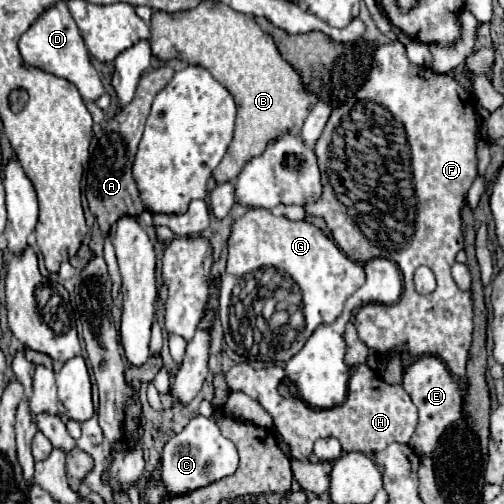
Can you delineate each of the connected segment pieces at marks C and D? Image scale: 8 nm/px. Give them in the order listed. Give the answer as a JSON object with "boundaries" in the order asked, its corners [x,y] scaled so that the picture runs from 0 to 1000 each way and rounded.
{"boundaries":[[[[389,825],[373,837],[373,845],[341,865],[317,901],[317,933],[321,933],[321,956],[329,960],[337,980],[365,980],[385,968],[413,964],[417,956],[429,956],[437,948],[448,948],[464,940],[472,929],[472,897],[460,873],[452,873],[433,841],[421,829]]],[[[115,4],[103,16],[95,16],[40,75],[36,83],[40,107],[48,115],[52,127],[71,131],[87,143],[99,143],[107,151],[131,155],[139,159],[155,179],[159,190],[167,194],[167,202],[179,198],[194,198],[206,187],[206,171],[198,163],[198,151],[190,143],[190,135],[179,123],[179,107],[175,95],[159,71],[159,60],[151,52],[151,44],[143,40],[143,28],[135,24],[131,4]]]]}

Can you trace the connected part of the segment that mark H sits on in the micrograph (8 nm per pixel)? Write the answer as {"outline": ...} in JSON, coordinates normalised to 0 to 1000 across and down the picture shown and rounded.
{"outline":[[[490,718],[468,722],[448,738],[448,758],[456,774],[476,774],[492,782],[500,794],[508,794],[512,802],[520,802],[520,810],[540,825],[548,857],[575,885],[583,913],[607,913],[619,901],[623,877],[655,865],[671,869],[683,897],[710,893],[722,897],[726,905],[742,905],[746,897],[762,893],[778,877],[810,881],[829,841],[825,806],[817,802],[802,770],[794,762],[762,758],[730,722],[706,726],[690,762],[690,786],[683,802],[663,810],[643,810],[643,813],[611,806],[591,786],[560,790],[552,778],[552,766],[560,758],[556,726],[528,726],[504,734]]]}

